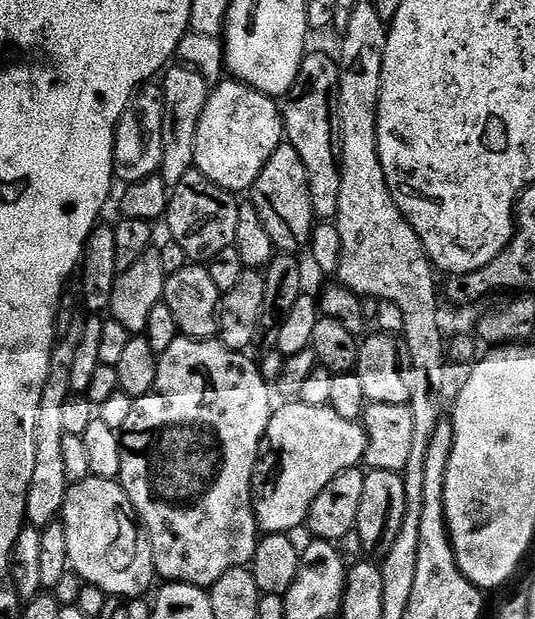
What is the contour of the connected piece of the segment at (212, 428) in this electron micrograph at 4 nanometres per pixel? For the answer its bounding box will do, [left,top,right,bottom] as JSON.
[117,335,273,587]

